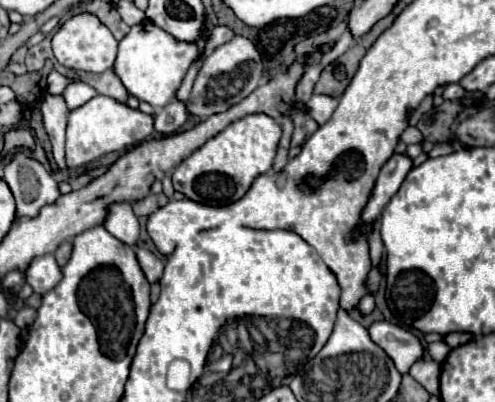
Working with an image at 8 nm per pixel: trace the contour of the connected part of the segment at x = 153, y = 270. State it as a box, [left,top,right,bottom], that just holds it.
[135,248,165,282]

